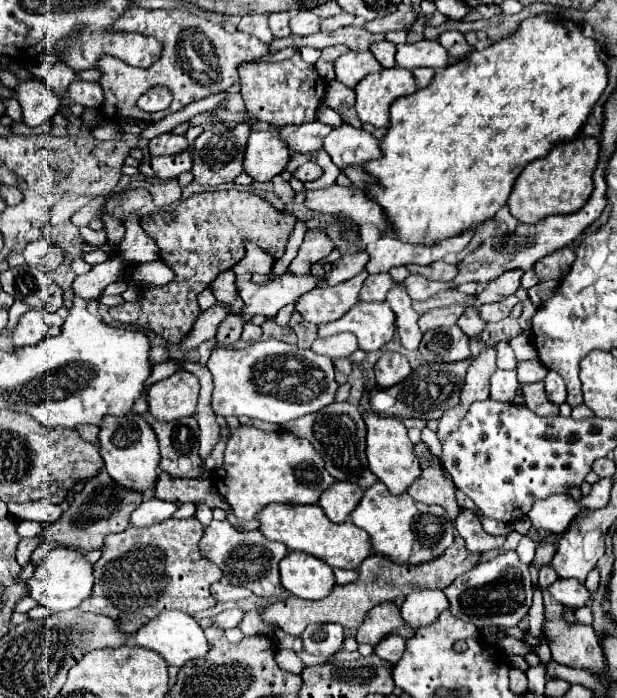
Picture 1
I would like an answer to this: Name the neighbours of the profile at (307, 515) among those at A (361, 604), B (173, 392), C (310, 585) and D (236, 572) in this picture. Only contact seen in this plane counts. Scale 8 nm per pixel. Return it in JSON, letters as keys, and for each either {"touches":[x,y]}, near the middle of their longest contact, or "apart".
{"A":{"touches":[363,560]},"B":"apart","C":{"touches":[313,555]},"D":{"touches":[274,540]}}

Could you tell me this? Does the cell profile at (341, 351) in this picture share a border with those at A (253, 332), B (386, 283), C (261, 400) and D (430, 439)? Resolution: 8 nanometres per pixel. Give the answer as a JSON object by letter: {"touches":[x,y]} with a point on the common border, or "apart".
{"A":"apart","B":"apart","C":{"touches":[321,354]},"D":"apart"}

